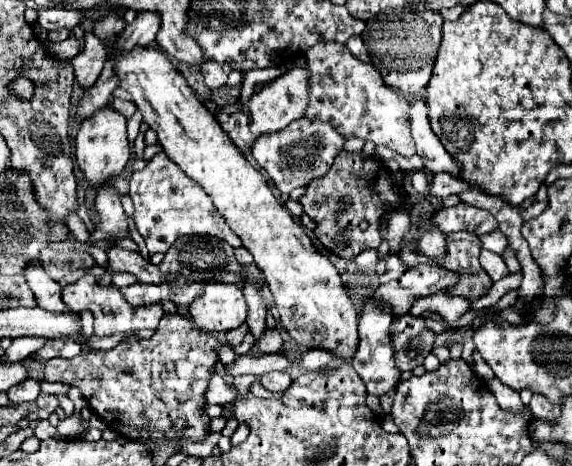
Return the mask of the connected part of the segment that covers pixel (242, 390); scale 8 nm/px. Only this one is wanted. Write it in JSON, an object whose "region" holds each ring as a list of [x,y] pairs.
{"region":[[[245,375],[239,376],[234,379],[233,384],[237,390],[237,398],[243,398],[243,396],[247,396],[249,394],[249,388],[251,384],[258,379],[256,376]]]}

